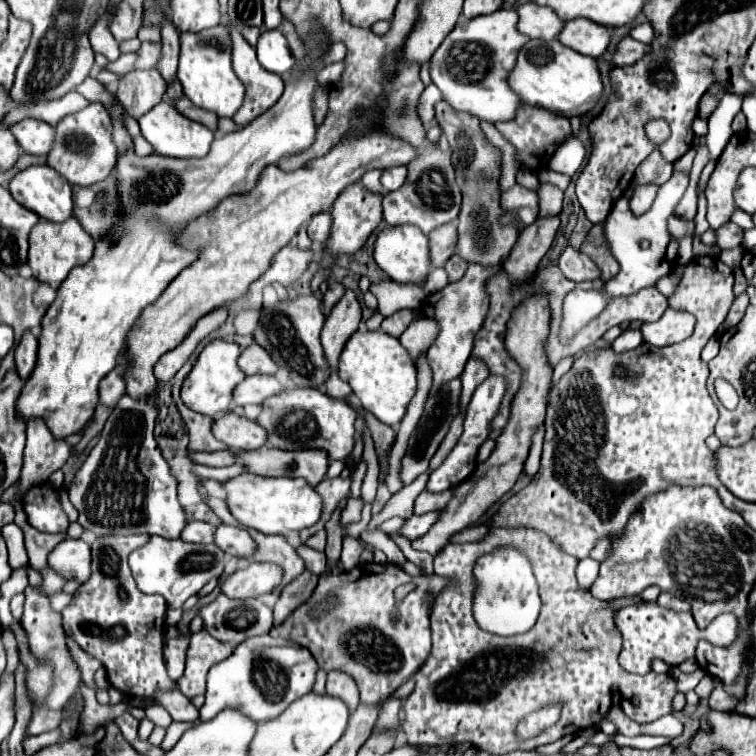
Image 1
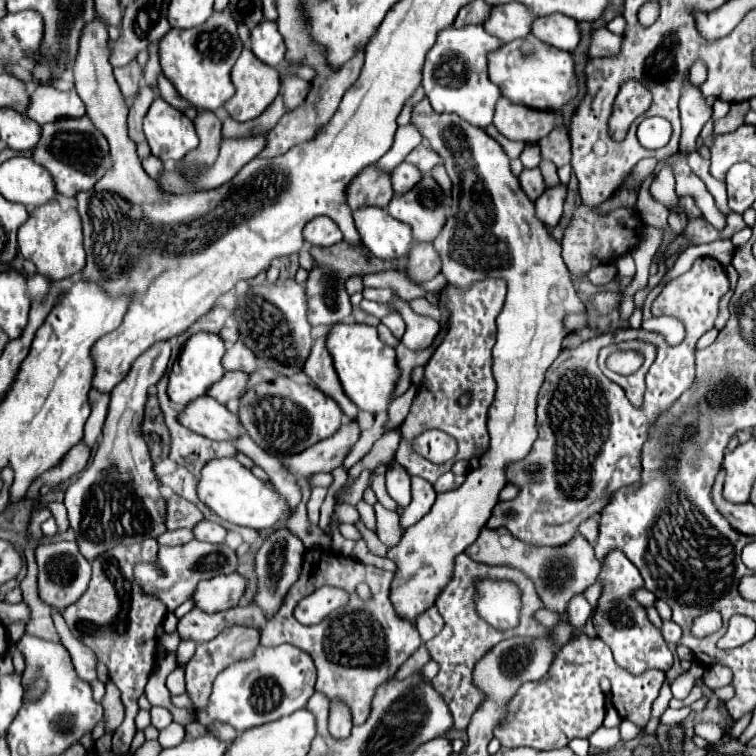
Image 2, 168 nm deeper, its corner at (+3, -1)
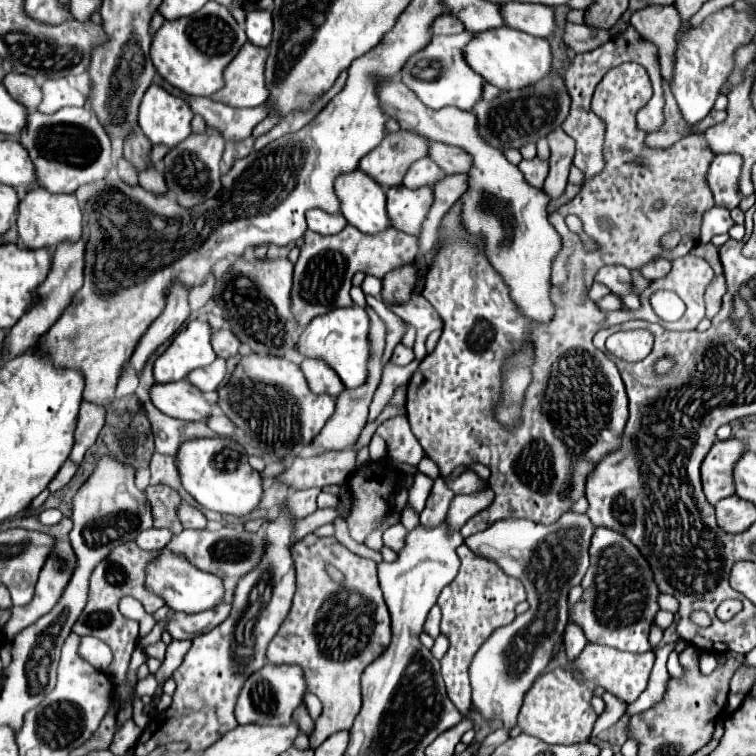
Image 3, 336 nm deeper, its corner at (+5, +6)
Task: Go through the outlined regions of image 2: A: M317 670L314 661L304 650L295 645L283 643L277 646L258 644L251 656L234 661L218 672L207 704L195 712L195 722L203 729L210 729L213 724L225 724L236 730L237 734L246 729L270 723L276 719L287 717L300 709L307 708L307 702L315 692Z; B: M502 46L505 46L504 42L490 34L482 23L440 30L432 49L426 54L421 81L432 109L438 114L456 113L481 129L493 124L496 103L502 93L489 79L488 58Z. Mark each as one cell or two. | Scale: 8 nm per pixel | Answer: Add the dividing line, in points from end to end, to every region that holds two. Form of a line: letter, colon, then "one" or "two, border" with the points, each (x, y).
A: one
B: one

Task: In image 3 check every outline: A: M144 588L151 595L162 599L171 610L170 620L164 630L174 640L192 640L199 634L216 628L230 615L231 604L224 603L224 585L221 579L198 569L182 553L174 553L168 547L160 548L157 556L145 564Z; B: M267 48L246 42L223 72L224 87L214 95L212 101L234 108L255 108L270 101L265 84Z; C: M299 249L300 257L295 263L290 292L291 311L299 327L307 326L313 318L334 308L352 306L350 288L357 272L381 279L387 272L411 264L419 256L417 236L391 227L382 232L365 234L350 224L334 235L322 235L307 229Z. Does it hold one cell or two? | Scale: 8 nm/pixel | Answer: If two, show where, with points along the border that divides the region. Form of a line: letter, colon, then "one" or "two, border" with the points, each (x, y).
A: two, border (222, 601), (208, 609), (193, 613), (171, 611)
B: one
C: one

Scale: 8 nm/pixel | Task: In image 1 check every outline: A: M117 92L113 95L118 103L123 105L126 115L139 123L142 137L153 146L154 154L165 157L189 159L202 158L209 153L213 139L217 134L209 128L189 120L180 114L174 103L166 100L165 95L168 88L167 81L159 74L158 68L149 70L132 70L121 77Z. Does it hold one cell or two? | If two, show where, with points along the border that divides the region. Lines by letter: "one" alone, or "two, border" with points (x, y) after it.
A: two, border (165, 100), (159, 101), (138, 121)

